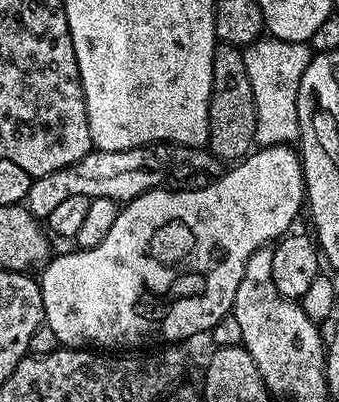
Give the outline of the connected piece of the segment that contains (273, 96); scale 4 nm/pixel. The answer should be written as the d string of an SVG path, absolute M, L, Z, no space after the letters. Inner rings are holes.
M263 37L245 48L243 55L245 69L252 84L253 100L256 101L255 144L263 147L293 144L299 138L297 113L299 81L314 56L310 45L307 42L284 42L281 37Z

